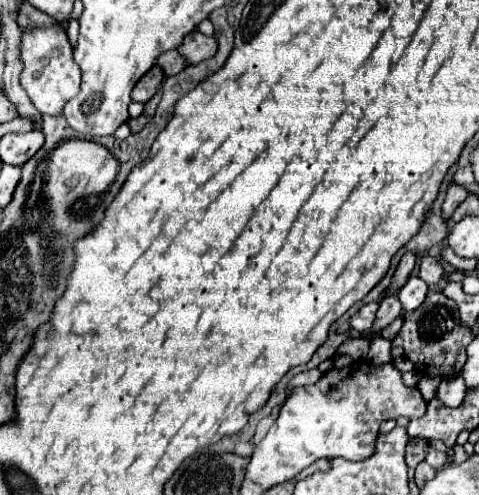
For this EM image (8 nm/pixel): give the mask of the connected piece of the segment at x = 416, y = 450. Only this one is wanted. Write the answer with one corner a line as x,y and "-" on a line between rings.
420,437
420,439
410,439
410,441
408,441
408,445
406,445
406,463
408,463
410,475
414,473
416,465
418,465
420,461
424,461
428,449
430,449
430,441
424,439
424,437

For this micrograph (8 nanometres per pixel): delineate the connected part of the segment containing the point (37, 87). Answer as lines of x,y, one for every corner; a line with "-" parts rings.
34,29
24,31
22,37
22,75
20,83
28,93
32,105
42,115
60,115
64,105
80,93
80,69
74,63
72,47
62,29

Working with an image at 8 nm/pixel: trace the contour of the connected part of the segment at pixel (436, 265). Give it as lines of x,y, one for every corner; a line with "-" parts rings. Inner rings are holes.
426,255
420,263
420,273
418,273
428,285
438,285
440,281
444,281
448,275
446,275
446,269
442,265
442,261
438,257
430,257

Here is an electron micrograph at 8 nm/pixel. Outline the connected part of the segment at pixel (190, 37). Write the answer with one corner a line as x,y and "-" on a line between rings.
192,31
180,43
178,53
188,63
200,63
200,61
204,61
208,57
214,57
214,53
216,53
216,39
214,37
206,37
200,31

